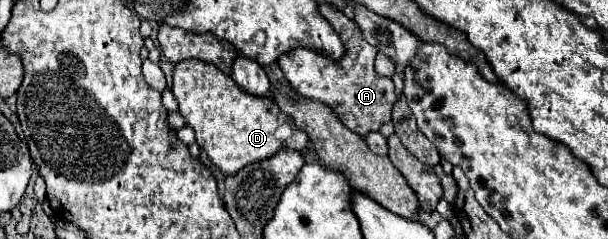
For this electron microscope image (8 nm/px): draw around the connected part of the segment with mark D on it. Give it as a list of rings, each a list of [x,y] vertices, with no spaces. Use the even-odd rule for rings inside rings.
[[[185,59],[177,63],[171,91],[179,103],[185,123],[195,129],[199,147],[205,149],[207,157],[225,175],[235,175],[249,163],[269,159],[282,147],[301,151],[309,141],[307,133],[297,129],[289,121],[291,117],[285,115],[269,95],[257,97],[245,93],[227,73],[211,63],[199,59]]]

